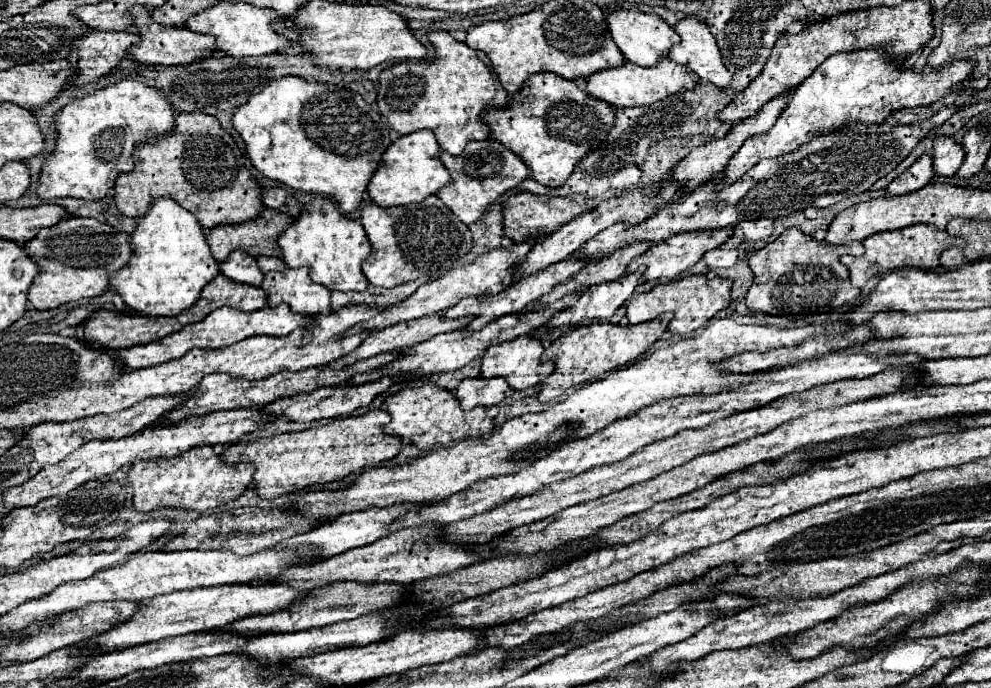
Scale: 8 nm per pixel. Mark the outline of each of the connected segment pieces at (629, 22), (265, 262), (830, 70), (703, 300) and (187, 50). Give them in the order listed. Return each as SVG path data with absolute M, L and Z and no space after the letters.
M615 11L615 13L607 15L607 25L609 25L613 41L617 43L617 47L625 55L625 59L635 63L635 65L639 65L639 67L653 67L653 65L657 65L661 61L661 57L667 57L669 49L673 45L677 45L677 41L681 41L677 31L663 17L651 15L651 13Z
M259 257L257 259L257 265L263 273L269 273L269 271L285 271L287 265L281 257Z
M863 49L857 53L837 53L831 55L821 67L815 69L789 97L787 107L781 111L777 123L763 135L749 137L741 149L729 159L723 171L717 193L727 185L737 181L755 163L765 157L781 157L791 153L799 145L809 143L821 133L833 133L853 121L861 123L883 123L893 111L931 105L945 97L955 85L965 81L973 69L971 61L951 61L933 73L913 73L903 71L895 61L887 61L877 49Z
M689 275L689 277L677 279L677 283L685 285L681 289L683 297L677 303L677 309L673 309L673 301L671 299L663 299L663 313L675 311L675 317L669 323L669 333L675 335L675 337L691 337L691 335L695 335L695 331L699 331L705 321L715 317L717 311L729 307L729 303L731 303L731 295L729 295L731 281L727 281L723 277L711 277L709 279L705 275Z
M135 5L129 9L129 13L137 19L135 31L141 35L141 43L129 49L129 57L143 63L143 65L189 65L193 61L201 61L203 57L209 57L215 53L215 39L211 35L195 33L185 27L167 27L159 25L151 17L151 9L145 5Z

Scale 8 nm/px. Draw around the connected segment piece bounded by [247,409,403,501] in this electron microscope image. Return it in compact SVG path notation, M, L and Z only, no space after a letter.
M369 410L357 417L345 417L321 423L307 431L283 433L251 441L249 443L251 453L247 453L247 461L255 465L253 481L257 495L261 499L271 501L281 495L297 493L301 489L341 481L359 469L373 467L393 459L401 451L403 441L399 441L399 437L383 433L381 425L387 421L389 415L384 410Z

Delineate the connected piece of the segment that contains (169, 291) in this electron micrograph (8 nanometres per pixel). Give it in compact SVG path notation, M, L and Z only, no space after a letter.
M169 197L155 199L147 215L139 221L137 229L131 235L131 245L133 245L133 257L123 267L119 273L111 277L111 287L123 297L123 301L133 309L143 315L179 315L181 311L189 309L201 295L201 289L215 279L219 271L219 263L213 259L209 243L205 239L203 227L195 221L193 213L183 209L177 201L171 201Z

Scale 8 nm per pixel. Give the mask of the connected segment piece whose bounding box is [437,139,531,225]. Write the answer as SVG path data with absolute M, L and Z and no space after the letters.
M487 139L487 141L471 141L465 151L457 157L449 155L449 153L441 153L441 161L443 165L449 169L451 177L453 177L453 185L441 189L441 193L437 193L437 197L465 223L471 225L475 221L479 221L485 215L485 209L497 199L501 197L505 191L515 189L517 185L521 185L525 179L531 179L531 169L523 163L521 157L517 157L513 151L509 151L505 145L501 145L495 139Z

